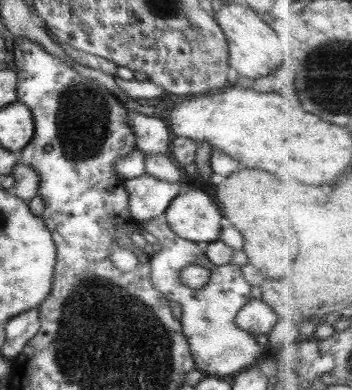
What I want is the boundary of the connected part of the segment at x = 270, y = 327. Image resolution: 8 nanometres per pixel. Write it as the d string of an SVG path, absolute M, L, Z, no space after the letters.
M254 295L238 310L234 324L258 340L271 343L279 321L272 308Z

